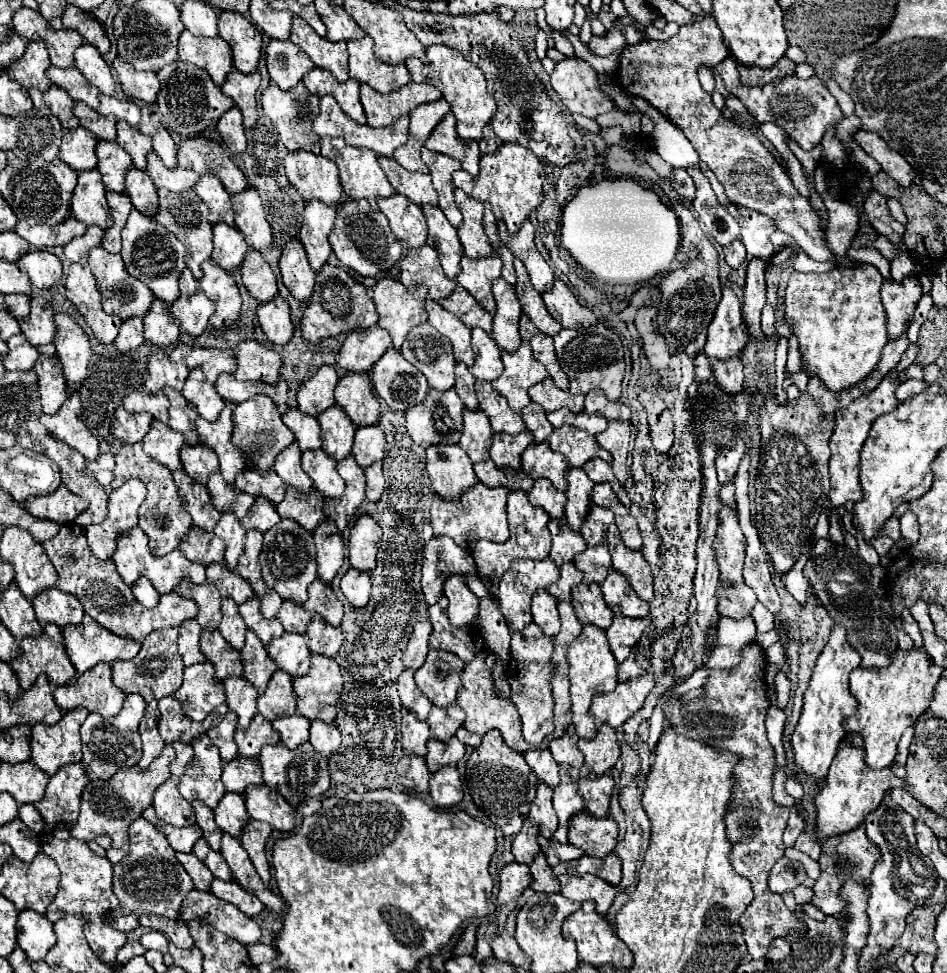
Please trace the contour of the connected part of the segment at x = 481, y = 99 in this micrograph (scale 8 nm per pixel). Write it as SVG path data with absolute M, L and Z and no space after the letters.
M430 46L426 52L426 60L428 64L420 62L418 58L408 58L406 60L406 68L410 72L410 78L414 82L428 82L436 88L440 88L444 100L450 104L452 114L458 120L458 134L464 140L480 140L482 136L482 128L486 124L490 124L492 116L496 114L496 100L488 94L486 90L486 80L480 68L476 68L472 62L468 62L460 52L456 52L454 48L448 46Z

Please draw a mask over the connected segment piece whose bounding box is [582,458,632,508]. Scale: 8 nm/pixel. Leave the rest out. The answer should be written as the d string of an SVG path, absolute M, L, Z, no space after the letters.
M594 458L594 460L588 460L582 468L584 468L584 472L588 474L588 478L590 478L592 482L596 482L596 484L600 484L600 482L608 482L608 484L612 486L612 490L616 492L618 500L620 500L626 508L628 508L628 504L632 504L630 498L628 498L628 492L620 486L620 482L616 480L616 476L612 474L610 464L606 464L606 462L600 460L600 458Z

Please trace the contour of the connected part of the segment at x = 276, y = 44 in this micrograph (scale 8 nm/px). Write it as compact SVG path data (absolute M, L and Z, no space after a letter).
M270 40L266 46L266 66L270 80L276 82L282 90L288 90L302 82L302 76L314 68L312 60L306 56L304 50L296 48L296 44Z

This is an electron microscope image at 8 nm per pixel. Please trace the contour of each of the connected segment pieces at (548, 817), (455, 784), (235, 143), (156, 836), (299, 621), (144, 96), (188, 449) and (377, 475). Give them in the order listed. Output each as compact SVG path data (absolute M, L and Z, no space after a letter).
M538 784L538 794L530 806L530 818L538 824L544 838L554 836L558 828L558 816L552 806L552 788L548 788L546 784Z
M456 766L440 768L440 772L432 774L430 796L432 796L434 804L440 808L450 808L450 806L456 806L462 802L464 790L462 790L460 772Z
M236 106L230 108L220 118L216 130L218 130L218 134L222 136L222 140L226 142L226 146L230 148L232 154L242 154L246 150L246 134L244 134L244 128L242 128L242 114Z
M142 816L134 820L130 824L128 834L130 834L130 850L118 864L114 864L114 894L120 900L120 906L110 916L112 926L122 932L138 928L138 918L142 914L160 914L166 918L178 918L180 902L194 888L192 878L184 872L166 836L158 832L148 820L144 820Z
M284 602L282 608L278 610L276 618L280 620L280 624L284 626L286 632L298 632L298 634L304 634L310 620L312 620L312 614L310 612L304 612L302 606L298 604L290 604L290 602Z
M122 58L114 60L114 70L118 74L118 80L120 80L126 96L132 96L132 98L142 100L146 104L156 100L158 90L160 90L160 82L158 82L158 76L154 72L134 70L132 64L128 64Z
M202 444L184 446L182 452L180 452L180 460L184 464L184 472L192 480L198 480L200 484L206 484L210 474L218 472L218 458L216 458L216 454L210 448L202 446Z
M374 462L372 466L368 466L364 470L366 474L366 498L370 502L378 502L380 496L384 494L384 486L386 486L386 478L384 478L384 466L382 462Z

